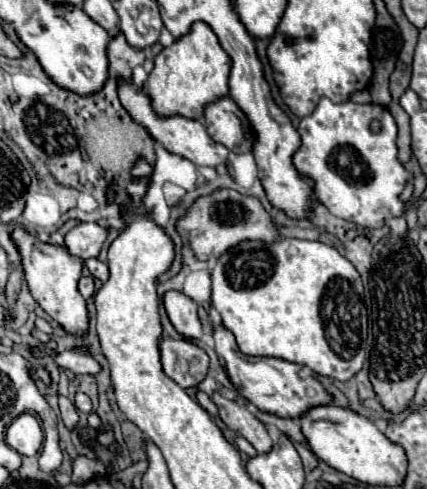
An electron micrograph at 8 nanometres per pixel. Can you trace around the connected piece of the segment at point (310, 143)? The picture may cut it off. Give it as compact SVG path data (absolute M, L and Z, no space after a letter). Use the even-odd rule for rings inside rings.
M323 97L317 109L299 123L301 147L293 155L295 167L315 181L313 197L319 199L335 217L365 229L379 229L385 219L405 213L399 195L409 181L409 171L397 155L395 119L381 117L379 105L357 105L353 101L331 103ZM371 119L383 123L381 133L369 129Z

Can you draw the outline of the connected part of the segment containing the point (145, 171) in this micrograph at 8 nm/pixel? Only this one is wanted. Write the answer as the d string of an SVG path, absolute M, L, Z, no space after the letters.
M137 159L137 163L131 169L131 177L133 177L133 181L145 181L149 185L151 177L153 177L153 165L147 163L145 159Z

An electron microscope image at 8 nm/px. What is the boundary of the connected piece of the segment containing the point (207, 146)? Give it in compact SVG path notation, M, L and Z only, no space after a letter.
M131 81L129 83L121 83L121 103L125 103L125 109L129 111L129 115L133 115L133 119L137 119L137 123L141 123L149 131L149 135L155 141L159 141L169 153L185 157L185 159L189 159L197 167L213 167L213 169L217 169L219 165L223 165L227 161L229 149L225 145L221 145L221 143L215 143L207 135L207 131L205 131L205 127L203 127L201 121L197 121L197 119L185 119L185 117L179 117L179 115L167 117L167 119L159 117L153 111L147 93L141 91L141 89L137 89Z

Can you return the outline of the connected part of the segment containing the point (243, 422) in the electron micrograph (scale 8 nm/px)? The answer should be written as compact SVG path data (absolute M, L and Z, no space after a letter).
M219 393L211 395L211 399L213 399L213 403L215 403L217 409L219 409L221 421L223 421L231 431L235 431L237 435L243 435L243 437L255 447L257 453L269 453L269 451L271 451L273 439L269 437L265 425L263 425L255 415L251 415L243 405L221 397Z

